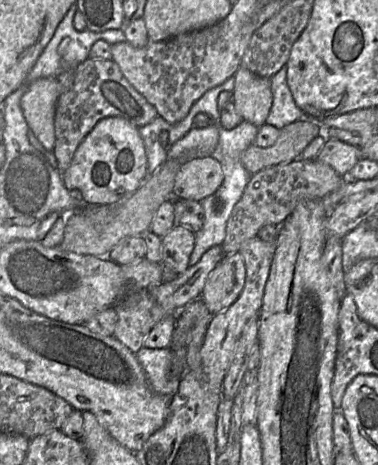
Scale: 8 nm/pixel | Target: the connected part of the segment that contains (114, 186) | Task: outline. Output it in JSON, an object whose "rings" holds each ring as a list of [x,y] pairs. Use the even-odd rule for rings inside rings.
{"rings":[[[121,117],[101,119],[75,151],[62,180],[84,204],[110,204],[126,199],[147,178],[147,156],[139,127]]]}

